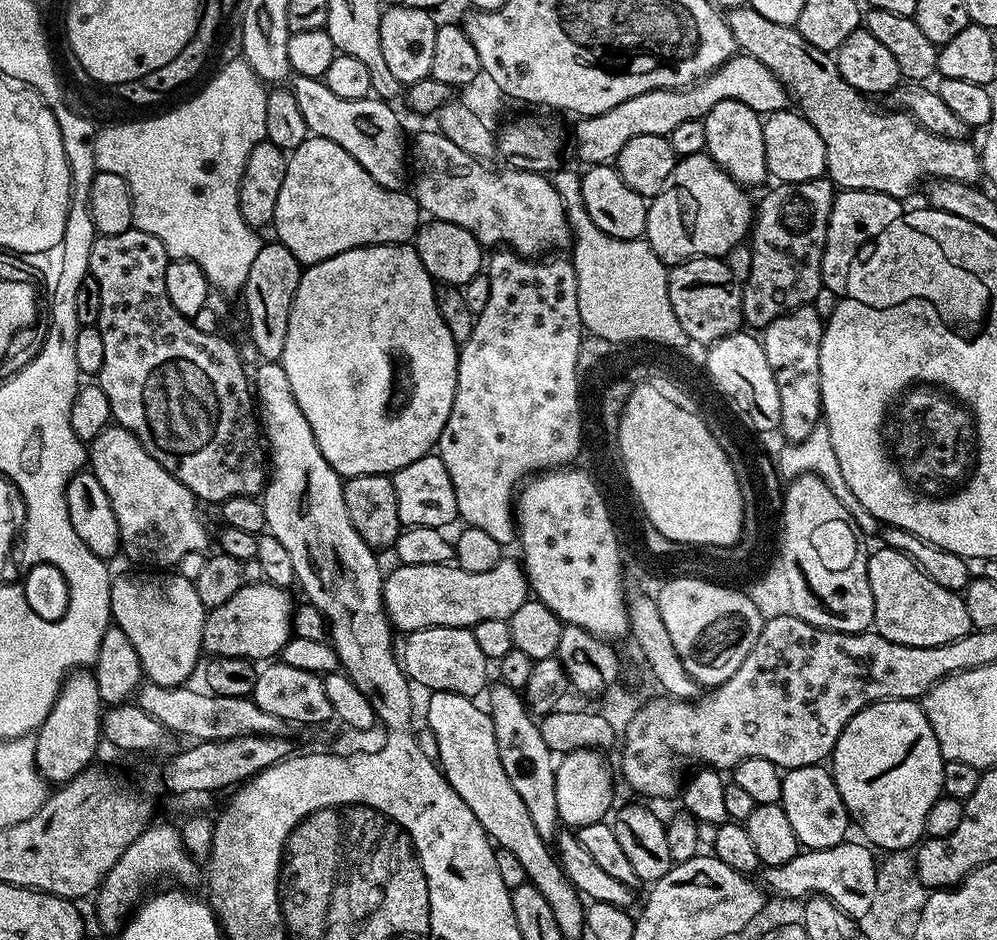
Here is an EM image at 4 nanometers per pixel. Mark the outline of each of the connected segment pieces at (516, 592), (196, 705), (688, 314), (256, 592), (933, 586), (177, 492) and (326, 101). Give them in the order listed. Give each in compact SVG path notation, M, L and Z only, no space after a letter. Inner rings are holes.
M501 558L498 566L481 572L467 572L455 563L433 564L425 566L410 566L400 564L384 579L383 600L384 611L393 629L407 634L428 628L466 628L473 629L478 622L487 620L507 620L512 617L514 610L522 606L522 602L530 599L528 577L524 575L521 561Z
M151 682L141 683L135 693L135 703L139 704L150 718L162 722L162 726L169 733L180 736L193 736L193 741L201 740L229 740L235 736L288 736L290 725L288 721L278 718L262 710L256 701L246 697L230 698L229 696L216 696L213 692L189 686L167 688Z
M696 256L683 264L671 265L668 274L668 297L674 318L682 322L689 341L696 340L711 346L726 338L744 324L742 314L742 288L736 283L723 259L714 256Z
M267 582L245 583L230 602L222 602L222 606L205 615L203 651L212 658L237 656L253 662L268 662L279 657L292 636L292 594L289 589Z
M887 546L873 551L868 558L868 581L874 594L874 628L890 642L898 642L902 646L942 646L946 642L954 642L972 631L970 614L964 605L963 595L942 590L938 582L934 582L906 554Z
M109 426L94 437L90 442L90 471L102 482L102 490L114 506L120 552L136 563L133 565L172 570L185 554L209 551L208 528L200 517L201 505L195 494L171 476L130 430Z
M293 75L291 79L291 94L298 102L298 110L302 110L302 118L306 118L311 135L338 142L338 146L342 146L342 150L346 150L346 154L350 154L350 158L354 158L358 166L362 166L362 170L366 170L366 174L378 182L378 186L395 192L405 187L406 138L404 142L404 128L391 103L379 98L338 98L338 94L331 92L320 78Z

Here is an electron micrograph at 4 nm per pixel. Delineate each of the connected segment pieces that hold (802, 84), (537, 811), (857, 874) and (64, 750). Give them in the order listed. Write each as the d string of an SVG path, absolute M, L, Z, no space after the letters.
M750 6L727 9L726 19L737 49L745 56L758 58L766 70L776 75L784 83L800 115L810 121L814 130L818 130L818 138L822 138L822 146L826 146L826 176L837 189L874 190L905 198L920 183L923 185L931 180L960 180L964 184L976 184L981 179L980 153L975 143L967 144L964 138L955 140L934 134L903 110L883 112L880 108L872 108L873 101L865 93L854 90L854 86L838 74L835 55L806 42L793 25L770 22L770 18L758 14L758 10Z
M506 683L494 684L489 687L487 693L490 704L488 713L494 722L494 738L498 742L498 758L502 758L502 770L506 770L510 786L518 790L518 798L522 798L526 810L530 810L534 830L538 830L543 840L555 841L561 822L558 814L558 794L554 794L556 785L554 754L546 746L537 717L529 712L523 695Z
M849 838L826 850L801 850L782 866L764 868L763 883L767 891L773 897L784 897L787 900L803 901L810 896L824 896L850 917L859 918L866 914L874 899L878 860L872 857L873 849L867 843L855 844L854 840Z
M77 670L65 679L54 706L34 733L36 768L49 785L59 786L73 780L93 763L96 747L102 744L102 705L98 682L88 670Z

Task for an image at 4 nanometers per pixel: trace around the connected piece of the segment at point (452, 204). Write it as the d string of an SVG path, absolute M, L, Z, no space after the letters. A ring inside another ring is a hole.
M430 128L418 133L413 142L411 139L412 195L425 215L470 230L488 250L503 246L525 258L540 258L567 249L572 240L572 226L551 179L539 172L522 172L513 167L508 172L495 172L488 167L492 166L454 146L439 130Z

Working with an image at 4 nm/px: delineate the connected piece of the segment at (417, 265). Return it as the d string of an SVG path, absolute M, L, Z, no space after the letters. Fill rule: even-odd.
M411 243L370 244L367 248L351 248L317 264L307 265L301 271L298 290L294 294L290 310L290 326L286 330L286 350L282 363L286 378L290 378L290 390L302 414L306 414L306 422L310 422L310 430L314 434L318 450L322 450L322 458L330 462L330 466L340 477L391 474L402 466L410 466L410 462L418 462L418 458L429 455L439 445L446 418L450 418L450 410L454 406L459 361L456 340L450 334L446 322L442 322L442 314L438 314L436 284L432 275L422 266L422 258L418 258Z

